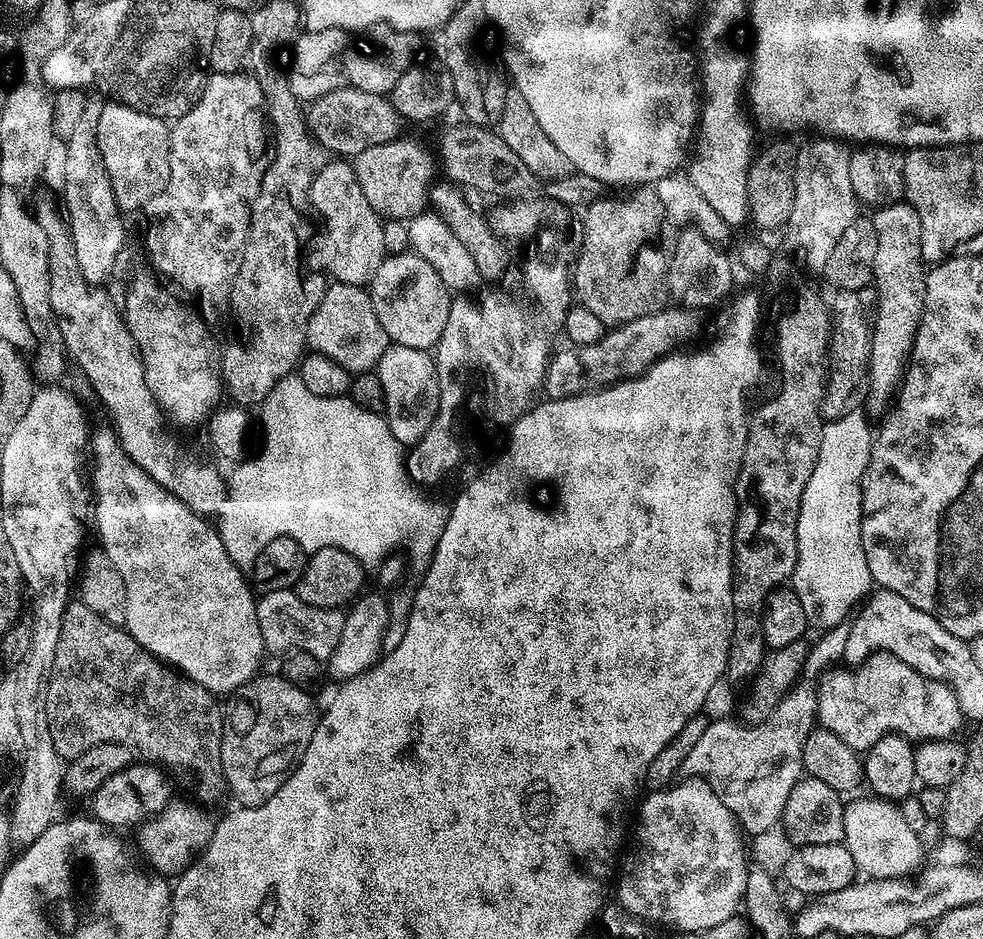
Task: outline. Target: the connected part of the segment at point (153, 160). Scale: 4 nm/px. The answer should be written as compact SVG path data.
M123 102L105 103L98 121L97 146L105 172L109 176L113 196L121 213L151 205L170 178L172 134L165 117L143 112Z

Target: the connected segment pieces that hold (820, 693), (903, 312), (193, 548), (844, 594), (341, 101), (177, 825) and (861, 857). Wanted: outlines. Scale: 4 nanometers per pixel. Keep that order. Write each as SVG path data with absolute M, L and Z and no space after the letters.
M876 652L863 664L844 670L848 672L836 671L840 670L825 672L816 684L816 719L819 727L838 734L838 738L858 754L867 752L883 736L902 736L909 742L950 740L959 737L960 727L966 724L966 717L952 688L918 674L918 670L906 666L906 662L894 658L894 654Z
M887 204L884 208L875 209L870 218L874 222L874 230L878 230L878 251L872 271L876 292L866 383L871 399L884 400L897 391L920 325L926 294L926 262L922 258L922 222L918 222L918 214L912 204Z
M105 426L96 436L96 460L96 473L92 480L96 483L99 547L114 570L122 574L122 582L126 586L123 627L161 665L175 670L183 679L202 686L217 697L223 698L227 692L235 693L255 680L261 671L260 663L266 657L256 617L257 597L245 573L234 566L230 554L226 554L217 525L158 486L146 470L139 468L124 453L120 439L111 427Z
M853 410L844 416L829 419L825 423L822 430L822 446L818 446L818 462L814 462L814 474L810 474L810 482L806 482L806 490L802 494L800 503L796 531L798 558L790 587L798 594L798 602L802 602L802 610L806 610L809 625L816 630L827 630L845 623L853 615L857 605L874 588L870 566L866 566L866 554L862 550L860 537L864 472L870 462L874 430L868 426L868 420L862 413L863 411Z
M337 86L334 90L330 90L330 94L311 101L308 121L313 137L319 145L321 142L340 158L355 158L362 150L370 150L370 146L382 146L382 142L397 139L401 135L400 124L402 125L402 117L394 110L391 99L387 95L370 94L366 90L358 90L351 86Z
M176 800L173 804L172 801L165 803L159 812L149 816L135 829L135 847L138 852L140 847L139 855L151 871L165 878L172 878L183 872L207 844L210 835L210 820L208 824L208 816L204 813L207 811L197 803L184 800Z
M879 798L867 799L849 803L844 810L842 842L850 850L857 869L874 880L902 880L919 873L925 863L921 837L910 830L895 803Z

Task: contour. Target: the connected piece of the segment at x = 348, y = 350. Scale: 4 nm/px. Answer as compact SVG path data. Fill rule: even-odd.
M335 282L325 287L324 296L308 327L308 348L311 351L334 358L346 371L359 374L375 369L389 343L386 330L382 330L382 322L378 322L378 314L374 314L372 293L367 287Z

